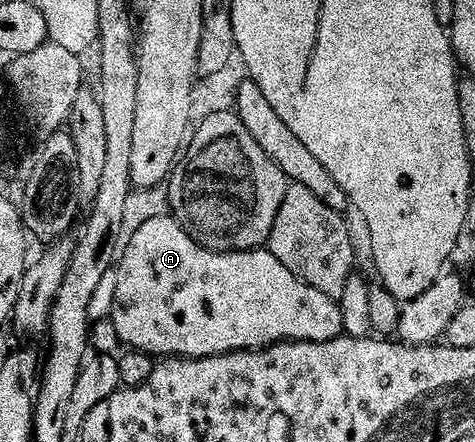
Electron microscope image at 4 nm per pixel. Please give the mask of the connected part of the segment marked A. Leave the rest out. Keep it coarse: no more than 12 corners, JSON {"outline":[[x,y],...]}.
{"outline":[[172,214],[120,252],[126,348],[214,359],[342,338],[340,302],[268,249]]}

